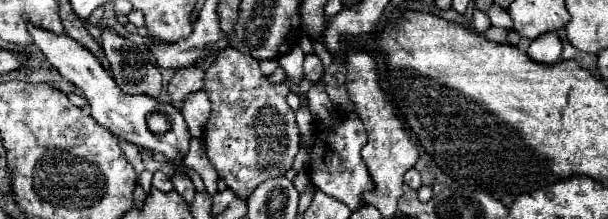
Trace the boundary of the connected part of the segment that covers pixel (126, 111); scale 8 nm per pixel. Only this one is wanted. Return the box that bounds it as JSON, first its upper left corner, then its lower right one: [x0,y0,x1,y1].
[30,26,190,162]

